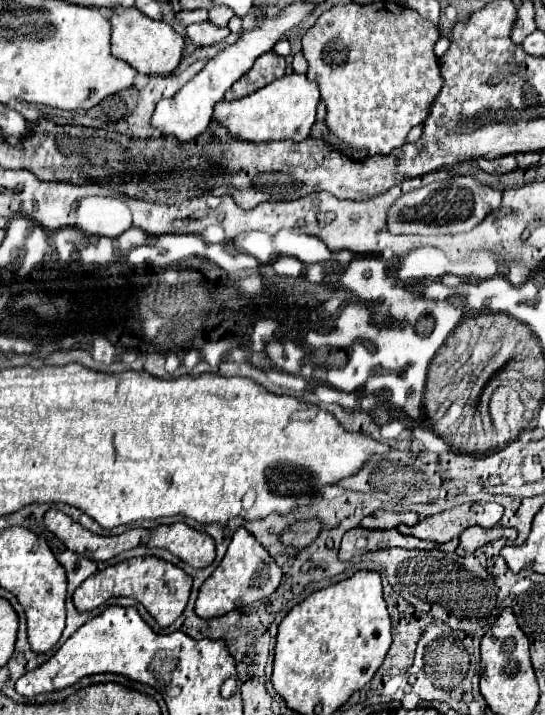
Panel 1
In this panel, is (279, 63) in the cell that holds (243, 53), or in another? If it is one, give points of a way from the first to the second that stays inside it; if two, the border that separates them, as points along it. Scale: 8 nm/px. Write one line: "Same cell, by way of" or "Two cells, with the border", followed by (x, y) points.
Two cells, with the border (223, 100), (225, 92), (231, 86), (236, 85), (242, 77), (245, 77), (249, 70), (252, 70), (257, 58), (273, 51)

